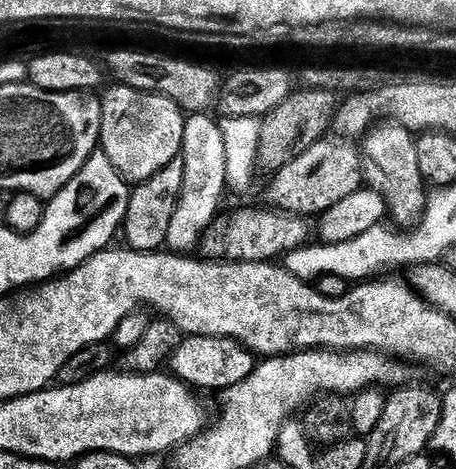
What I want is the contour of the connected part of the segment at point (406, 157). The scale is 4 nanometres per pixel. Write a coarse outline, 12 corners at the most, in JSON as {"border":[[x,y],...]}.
{"border":[[393,120],[363,139],[367,185],[395,227],[422,220],[428,197],[413,131]]}

